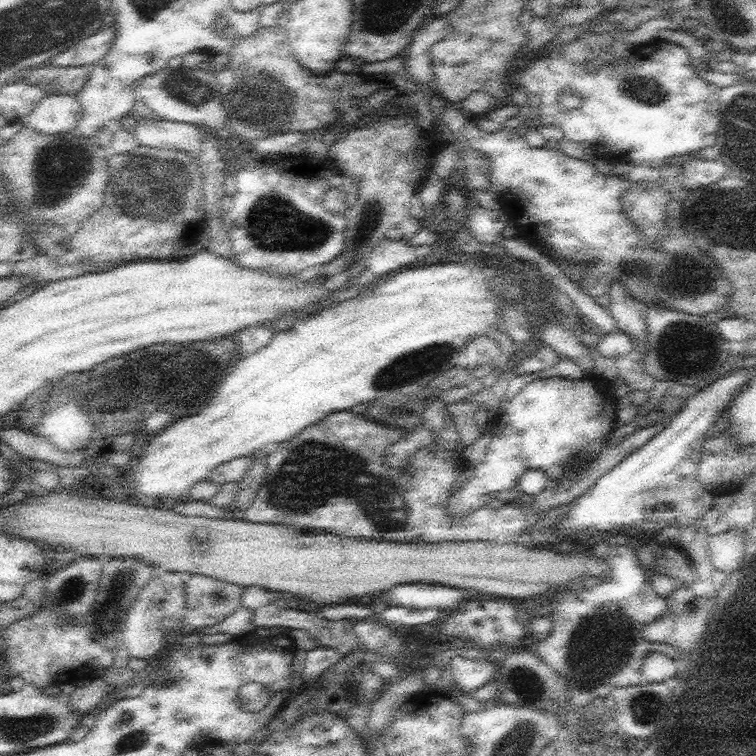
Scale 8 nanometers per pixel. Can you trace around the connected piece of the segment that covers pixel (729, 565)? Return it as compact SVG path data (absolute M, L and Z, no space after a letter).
M729 530L725 534L707 538L709 542L709 560L713 564L713 570L719 570L721 574L729 576L739 570L739 564L745 556L745 530Z

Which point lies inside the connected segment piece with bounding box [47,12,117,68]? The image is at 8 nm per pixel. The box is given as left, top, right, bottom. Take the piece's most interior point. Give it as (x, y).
(88, 52)

